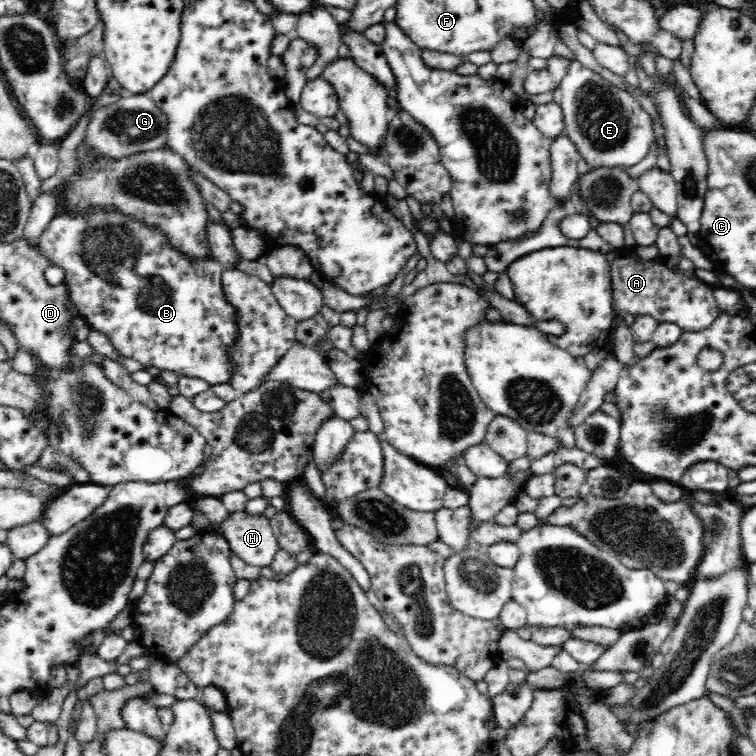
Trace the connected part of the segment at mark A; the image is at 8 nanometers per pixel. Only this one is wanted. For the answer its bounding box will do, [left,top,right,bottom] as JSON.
[609,255,722,332]

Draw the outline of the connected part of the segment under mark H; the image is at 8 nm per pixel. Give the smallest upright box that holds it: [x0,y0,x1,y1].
[220,512,281,568]

